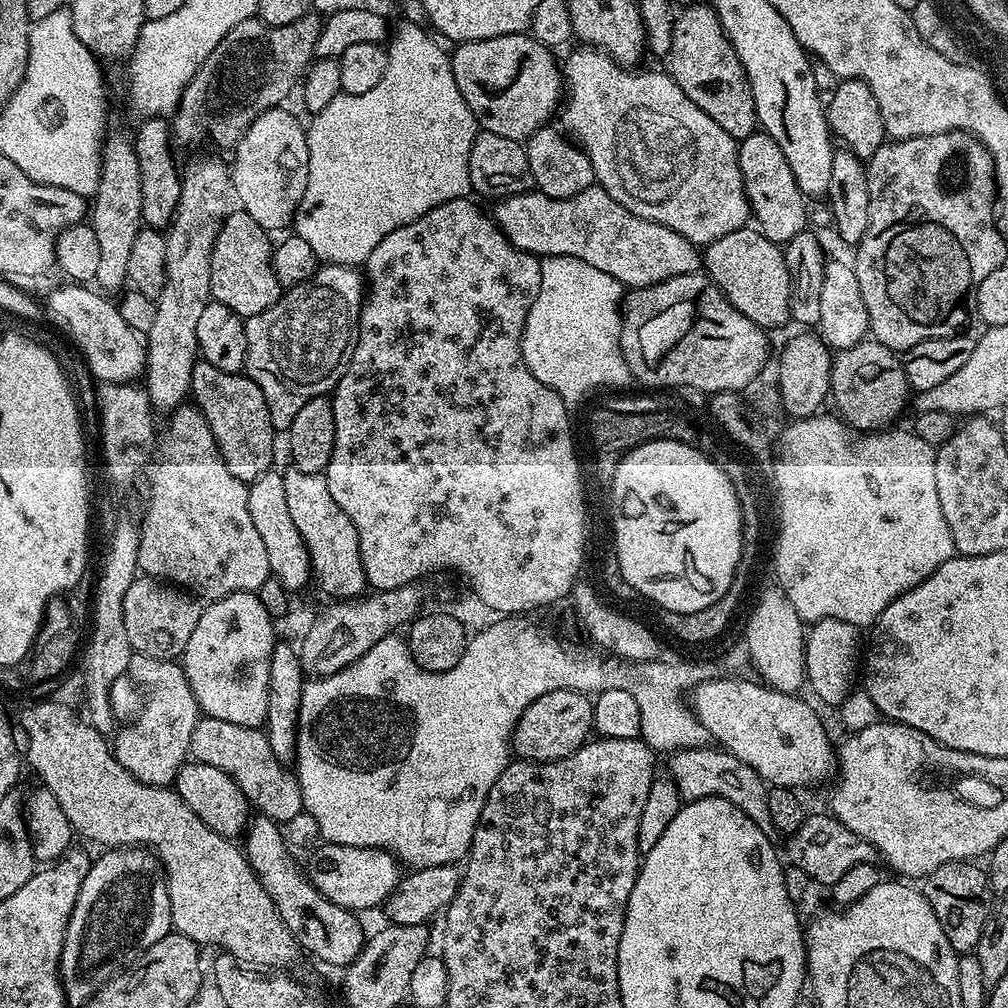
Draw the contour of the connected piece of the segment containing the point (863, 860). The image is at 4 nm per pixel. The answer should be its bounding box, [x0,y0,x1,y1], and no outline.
[787,814,878,886]

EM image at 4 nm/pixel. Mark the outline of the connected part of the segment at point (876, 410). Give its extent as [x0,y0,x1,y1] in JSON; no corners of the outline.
[830,338,910,429]

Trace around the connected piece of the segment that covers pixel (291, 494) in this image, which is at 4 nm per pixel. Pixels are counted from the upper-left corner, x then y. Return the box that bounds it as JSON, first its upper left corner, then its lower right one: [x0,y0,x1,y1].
[280,466,368,602]

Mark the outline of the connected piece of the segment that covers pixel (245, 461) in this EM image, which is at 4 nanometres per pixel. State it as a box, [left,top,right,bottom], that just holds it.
[190,360,277,482]

